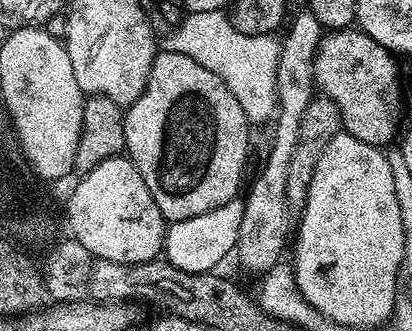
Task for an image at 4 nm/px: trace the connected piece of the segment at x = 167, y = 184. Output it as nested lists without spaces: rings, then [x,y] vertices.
[[[160,50],[149,69],[141,97],[126,108],[123,124],[126,158],[141,173],[164,220],[176,223],[189,217],[201,217],[201,213],[224,207],[230,199],[240,194],[244,186],[243,170],[247,167],[247,154],[251,151],[252,124],[247,122],[245,109],[237,105],[237,97],[229,93],[225,81],[221,81],[217,73],[209,73],[205,65],[197,65],[193,57]]]

